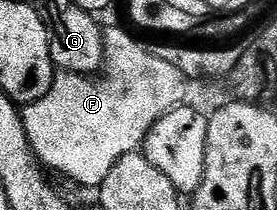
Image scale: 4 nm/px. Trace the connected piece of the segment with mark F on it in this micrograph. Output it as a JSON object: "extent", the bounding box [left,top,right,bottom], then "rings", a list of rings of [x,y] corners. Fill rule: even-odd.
{"extent":[20,26,188,188],"rings":[[[106,26],[102,35],[106,49],[105,63],[97,76],[55,73],[52,88],[40,100],[21,107],[20,113],[28,144],[47,171],[55,170],[82,186],[97,188],[124,156],[141,151],[152,124],[187,101],[188,80],[180,68],[160,60],[153,49],[141,46],[132,35],[118,26]]]}

